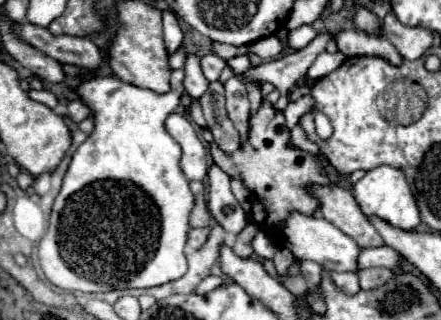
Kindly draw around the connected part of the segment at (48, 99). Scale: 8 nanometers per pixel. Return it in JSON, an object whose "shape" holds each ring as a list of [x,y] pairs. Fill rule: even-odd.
{"shape":[[[29,89],[27,95],[29,95],[33,101],[39,101],[39,103],[51,107],[51,109],[57,105],[57,97],[55,97],[53,93],[49,93],[49,91],[35,91],[35,89]]]}

